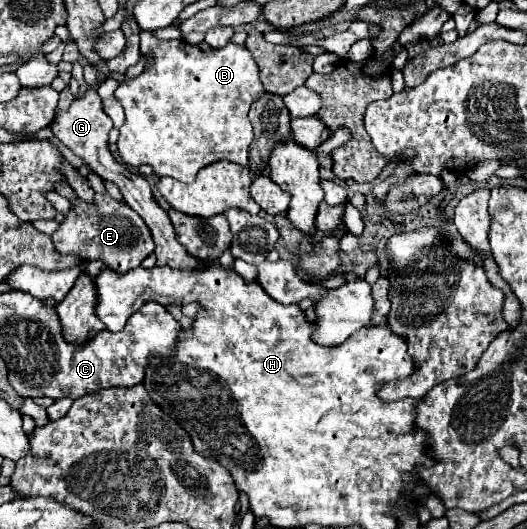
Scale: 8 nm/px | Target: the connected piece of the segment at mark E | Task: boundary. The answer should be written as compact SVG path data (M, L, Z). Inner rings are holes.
M97 194L93 206L85 206L79 198L73 200L73 210L65 216L65 222L51 234L51 238L61 254L77 254L85 260L103 260L109 268L121 274L141 266L141 262L155 250L153 236L143 218L127 204L113 200L109 194Z

